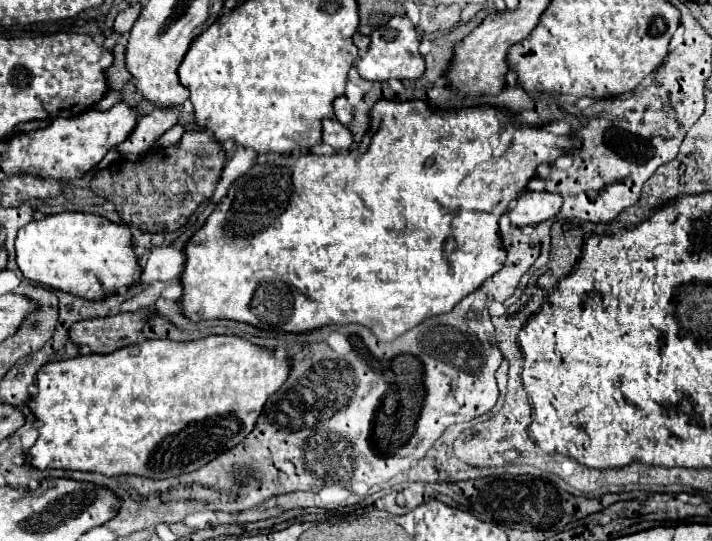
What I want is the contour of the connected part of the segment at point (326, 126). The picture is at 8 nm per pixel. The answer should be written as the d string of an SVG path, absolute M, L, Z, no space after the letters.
M328 118L322 122L322 140L330 144L336 152L348 152L354 144L354 138L346 126L342 126L336 118Z

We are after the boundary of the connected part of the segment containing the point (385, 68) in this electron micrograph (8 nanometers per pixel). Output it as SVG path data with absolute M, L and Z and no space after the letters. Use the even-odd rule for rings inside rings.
M392 16L384 26L376 28L370 36L370 48L364 58L356 62L356 68L362 78L370 82L384 82L384 80L416 80L424 74L424 58L418 52L420 34L416 32L414 24L406 16Z

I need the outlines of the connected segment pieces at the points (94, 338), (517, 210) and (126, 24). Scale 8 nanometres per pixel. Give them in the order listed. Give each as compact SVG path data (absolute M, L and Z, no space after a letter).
M148 310L134 314L114 314L106 318L82 320L70 326L68 338L76 346L88 346L94 354L108 354L138 342L140 330L148 320Z
M522 192L512 208L508 218L514 226L534 226L544 220L554 218L562 208L562 198L550 192Z
M130 4L126 10L122 10L122 12L116 16L112 30L114 30L116 34L126 34L126 32L130 32L132 24L134 24L136 18L140 16L140 10L142 10L140 4Z

